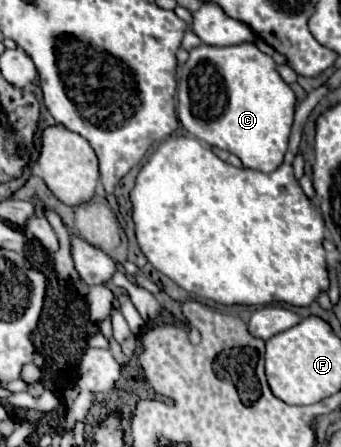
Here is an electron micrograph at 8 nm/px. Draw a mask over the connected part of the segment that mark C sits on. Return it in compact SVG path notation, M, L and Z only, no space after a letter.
M202 44L190 50L190 58L182 66L176 110L184 130L196 136L198 140L204 140L208 146L216 146L236 154L246 168L274 172L284 162L284 154L288 150L288 138L296 110L296 96L292 88L274 70L274 60L262 54L254 44L224 48Z

